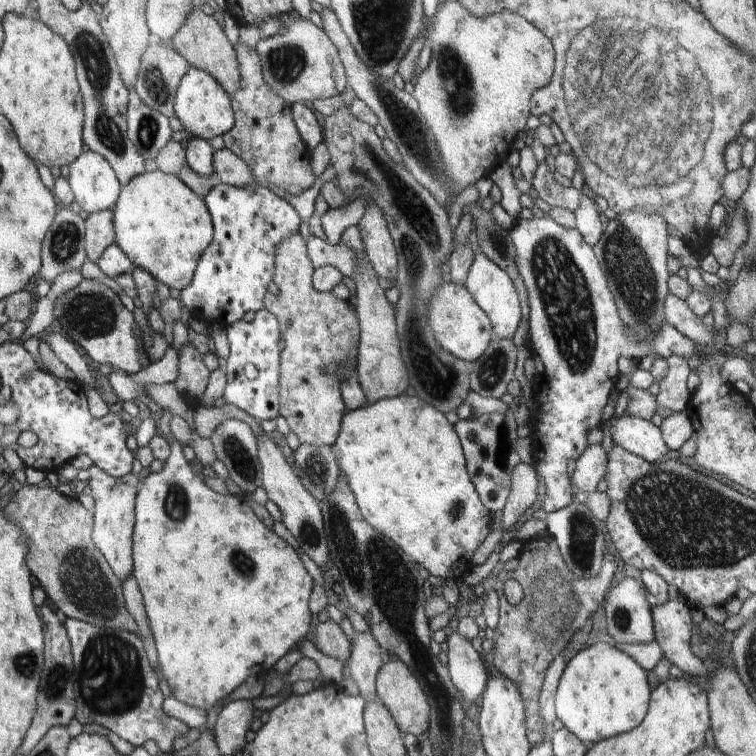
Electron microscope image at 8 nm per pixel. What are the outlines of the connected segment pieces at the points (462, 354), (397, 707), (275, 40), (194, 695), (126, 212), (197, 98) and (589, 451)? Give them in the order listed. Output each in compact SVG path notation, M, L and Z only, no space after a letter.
M445 277L427 309L431 331L443 349L469 365L486 352L494 335L492 323L464 285L452 283Z
M400 659L384 663L376 677L376 694L390 711L402 734L421 735L429 730L429 704L412 671Z
M290 13L280 17L284 23L284 32L261 38L255 47L266 84L290 106L294 103L340 96L348 84L338 49L324 29L316 27L306 18L289 20L289 16Z
M163 410L162 417L158 422L160 433L168 440L171 453L164 467L158 473L150 473L142 482L142 488L135 496L135 523L133 526L132 560L133 569L131 574L136 578L140 592L144 596L144 608L148 616L150 630L156 640L157 655L161 674L168 682L171 694L186 706L208 711L216 703L226 699L250 674L256 674L265 678L270 668L285 654L296 649L301 638L306 637L310 630L312 612L309 609L309 596L313 585L313 578L307 571L304 563L300 560L296 550L292 548L283 538L278 538L270 528L262 526L263 522L258 520L257 514L250 510L251 506L246 497L220 496L212 492L211 488L200 478L200 473L192 467L189 460L184 456L182 445L178 442L170 430L170 420L173 414Z
M160 169L144 172L132 178L119 192L117 203L111 214L115 232L114 244L120 248L134 267L141 268L152 275L156 281L168 288L185 289L192 280L196 265L206 247L213 239L211 214L205 202L176 175L166 174Z
M190 67L182 77L175 96L174 112L182 124L186 134L199 139L209 141L216 136L226 134L235 125L231 98L218 84L218 81L210 76L210 73Z
M588 445L586 450L577 458L576 469L572 474L572 484L575 492L591 493L598 488L598 482L605 477L608 455L602 445Z

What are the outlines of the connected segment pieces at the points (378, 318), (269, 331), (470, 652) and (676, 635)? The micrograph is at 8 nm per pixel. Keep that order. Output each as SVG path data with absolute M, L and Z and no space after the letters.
M350 225L346 228L341 242L353 248L359 256L357 275L353 280L356 284L355 297L357 298L355 313L359 318L360 327L359 345L357 348L359 351L355 371L357 372L360 386L367 398L368 404L403 395L405 392L408 392L409 378L402 360L393 305L388 302L385 291L378 284L378 276L365 254L358 226Z
M260 309L254 321L236 321L226 327L229 355L224 361L223 369L227 374L227 385L223 392L226 402L234 404L255 418L258 423L263 420L275 420L277 430L286 436L290 430L286 419L279 411L279 366L281 350L278 340L281 330L278 319L269 310Z
M458 631L450 634L446 640L449 675L468 708L480 698L486 688L487 667L482 662L482 654Z
M668 601L659 605L652 605L652 620L654 621L655 641L661 646L663 656L671 663L683 670L686 677L708 678L706 666L694 653L690 646L690 636L692 636L692 618L690 608L680 601Z

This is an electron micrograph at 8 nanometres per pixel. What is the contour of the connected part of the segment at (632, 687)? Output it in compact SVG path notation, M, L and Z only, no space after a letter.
M595 643L567 662L555 694L555 713L564 728L591 745L630 732L649 709L647 670L607 643Z

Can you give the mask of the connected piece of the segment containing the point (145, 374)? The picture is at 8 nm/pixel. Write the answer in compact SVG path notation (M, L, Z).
M172 346L167 348L167 351L162 355L160 360L150 363L146 370L140 370L134 374L128 374L122 371L123 374L133 378L135 383L145 385L154 383L161 385L164 383L173 383L176 380L179 367L179 354L175 352Z

